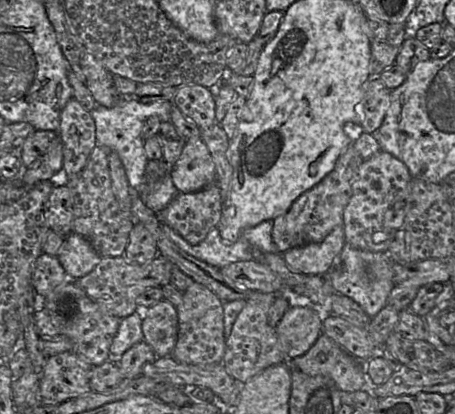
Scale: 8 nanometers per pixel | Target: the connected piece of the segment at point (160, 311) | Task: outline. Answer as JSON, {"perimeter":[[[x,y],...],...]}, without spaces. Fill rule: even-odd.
{"perimeter":[[[161,300],[144,310],[142,333],[159,358],[171,356],[178,337],[176,307],[169,301]]]}

